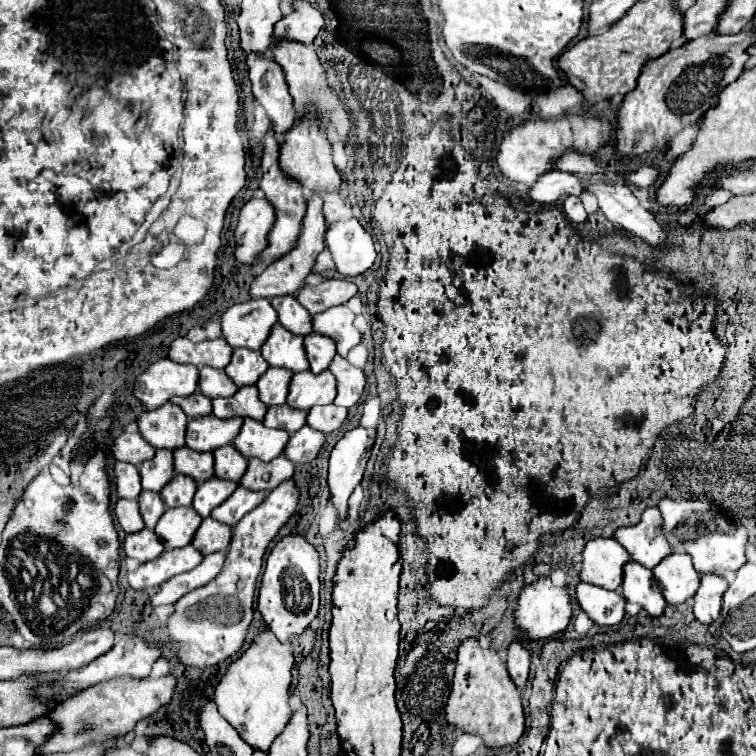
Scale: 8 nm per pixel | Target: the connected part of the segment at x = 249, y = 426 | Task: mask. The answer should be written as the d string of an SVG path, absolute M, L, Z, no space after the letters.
M246 417L240 433L234 439L234 447L244 457L258 457L262 461L272 461L284 451L288 439L290 435L284 433L284 429L268 429L264 427L264 423Z

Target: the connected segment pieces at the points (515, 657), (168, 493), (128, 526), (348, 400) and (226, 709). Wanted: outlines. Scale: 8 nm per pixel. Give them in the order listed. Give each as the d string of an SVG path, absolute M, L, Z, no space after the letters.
M512 643L508 647L506 667L508 667L508 673L514 681L514 685L522 691L528 681L528 671L530 671L530 651L524 649L520 643Z
M176 473L172 477L172 481L168 485L164 485L160 495L168 507L192 505L192 497L196 493L196 487L198 487L198 483L192 481L192 477L184 477L184 475Z
M118 499L116 507L114 507L114 515L118 519L118 523L122 525L122 529L126 533L136 533L140 529L144 529L144 521L140 517L138 511L138 503L130 501L130 499Z
M336 355L330 363L330 371L334 373L338 381L338 395L334 399L334 405L340 407L352 407L358 403L358 399L364 393L364 373L358 367L352 367L344 357Z
M264 629L254 637L250 647L228 665L214 691L214 703L218 705L220 715L236 727L244 741L256 749L262 749L264 753L290 717L288 687L292 667L292 643L280 643L270 629Z

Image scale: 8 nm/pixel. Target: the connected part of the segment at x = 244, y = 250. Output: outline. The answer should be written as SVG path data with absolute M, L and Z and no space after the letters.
M252 197L240 211L236 239L236 259L254 263L268 247L268 233L274 227L274 205L266 197Z

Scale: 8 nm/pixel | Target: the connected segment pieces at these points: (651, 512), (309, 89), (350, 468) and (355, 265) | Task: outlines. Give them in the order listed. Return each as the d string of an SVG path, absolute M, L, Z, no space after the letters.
M650 507L642 513L640 523L630 527L618 527L612 535L632 557L632 561L652 569L672 553L666 537L660 533L660 513L656 507Z
M272 39L272 53L274 53L274 59L282 65L284 69L284 75L286 75L286 81L288 81L288 87L290 87L290 93L294 97L294 103L296 103L296 113L298 117L306 113L308 109L308 103L312 103L322 121L328 123L336 123L336 125L342 125L346 119L350 119L350 111L342 105L340 97L328 89L328 83L326 83L326 75L324 75L324 67L320 65L312 45L302 45L298 41L292 41L292 39Z
M358 427L346 433L332 449L328 467L328 487L338 521L346 519L348 497L352 495L354 487L362 481L366 461L374 445L374 437L376 429Z
M358 219L332 223L326 231L326 247L334 257L336 269L346 277L362 275L376 259L372 235Z

